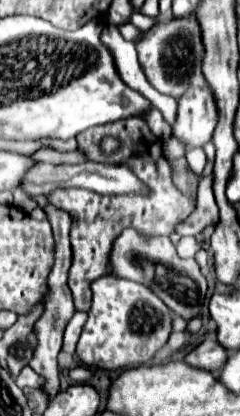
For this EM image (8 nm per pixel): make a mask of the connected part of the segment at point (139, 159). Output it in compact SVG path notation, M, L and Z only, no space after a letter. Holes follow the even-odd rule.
M126 118L114 124L94 126L78 134L78 146L82 146L90 160L102 160L102 162L116 162L116 164L130 164L132 172L150 188L150 196L100 196L90 190L82 188L66 188L66 190L54 190L48 200L54 206L60 206L72 216L72 232L70 242L74 250L74 262L68 274L68 288L72 290L74 306L76 310L90 310L90 280L100 278L104 274L110 274L110 246L114 238L124 228L134 228L146 236L162 236L172 234L174 226L182 220L186 220L194 212L194 200L184 196L172 182L172 170L162 154L160 140L150 132L146 122L142 118ZM112 134L126 134L126 138L120 138L120 146L112 154L104 154L100 148L102 140Z

